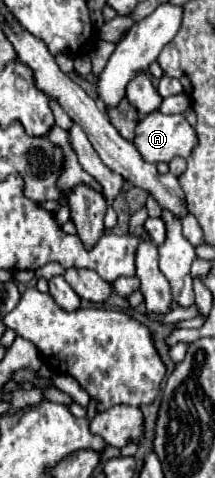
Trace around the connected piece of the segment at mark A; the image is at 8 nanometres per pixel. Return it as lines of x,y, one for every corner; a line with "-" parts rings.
153,111
139,119
133,143
147,163
169,163
173,157
187,157
197,145
195,129
183,115

